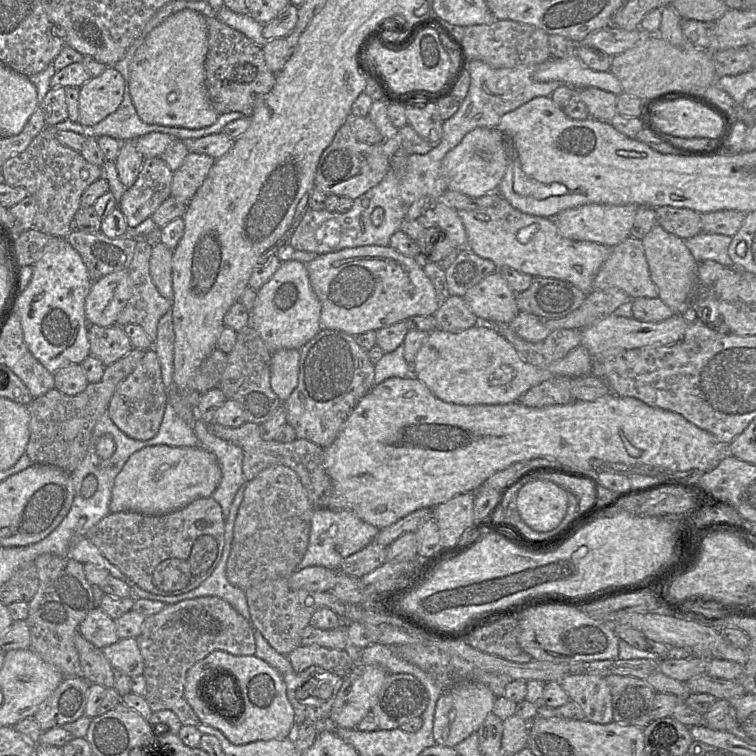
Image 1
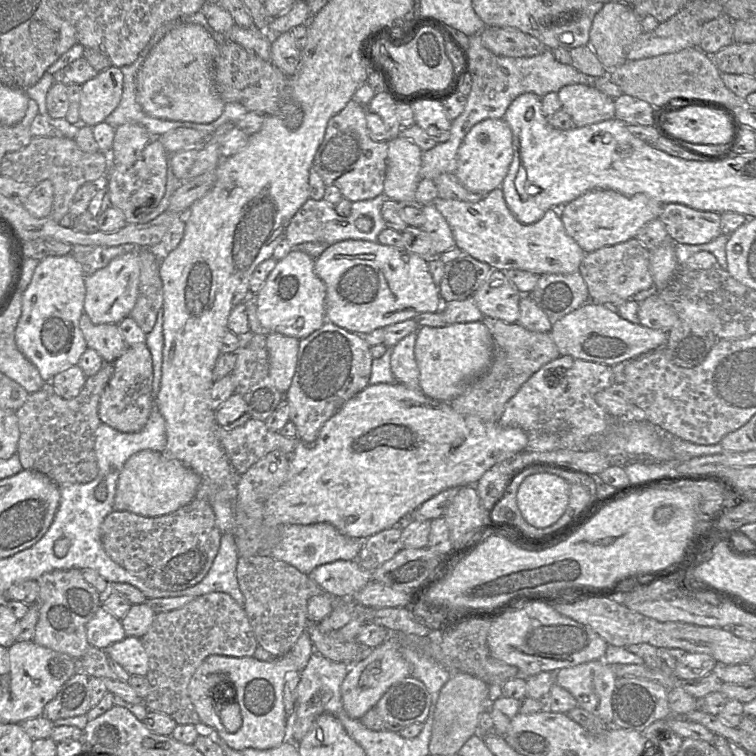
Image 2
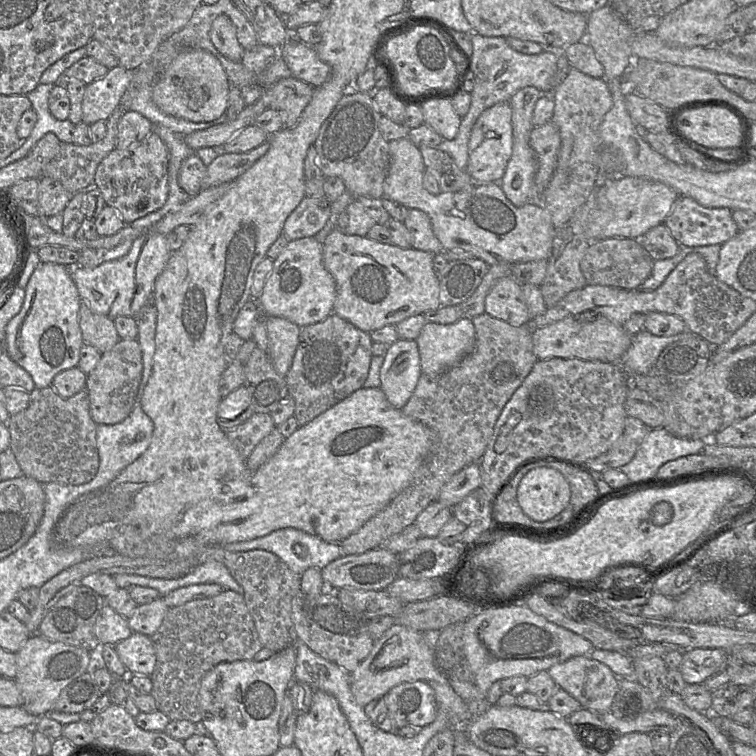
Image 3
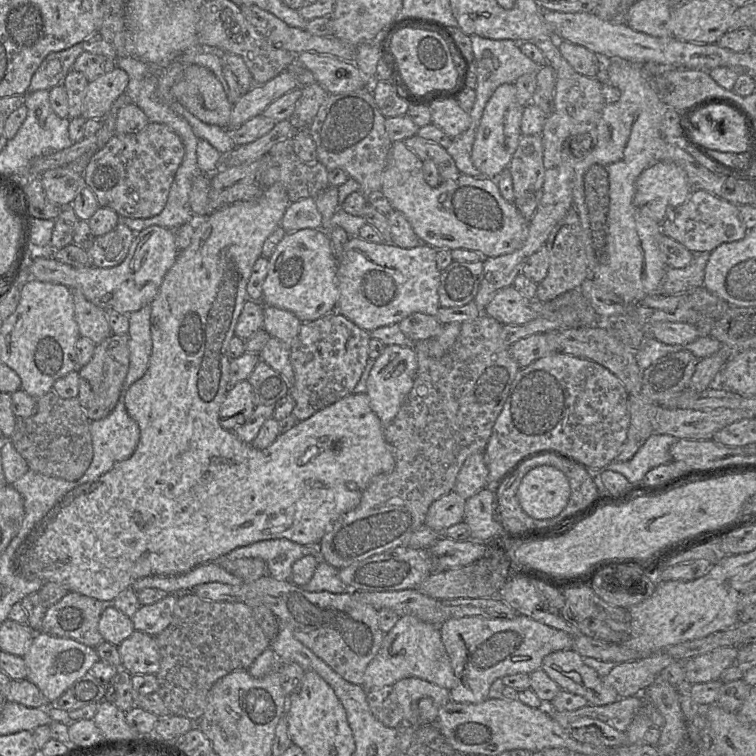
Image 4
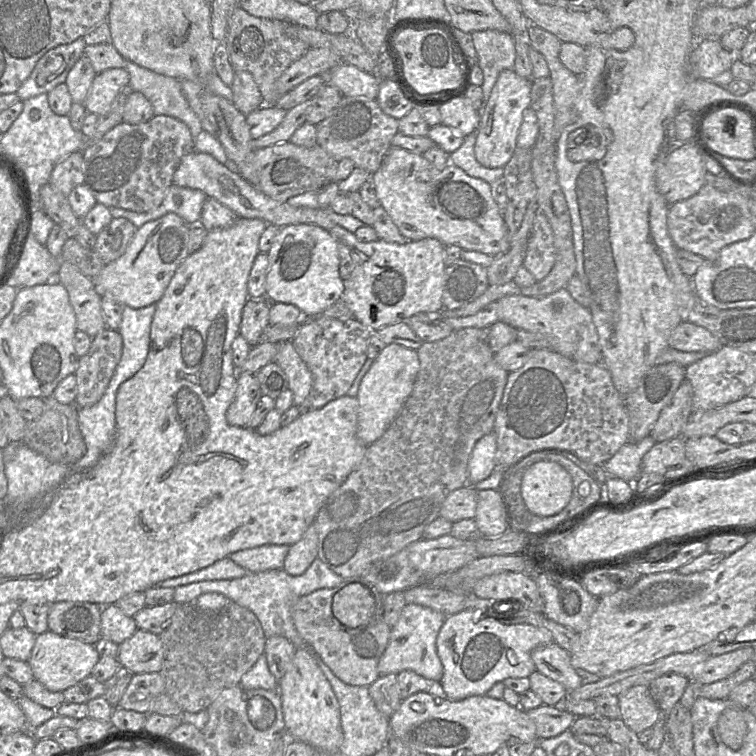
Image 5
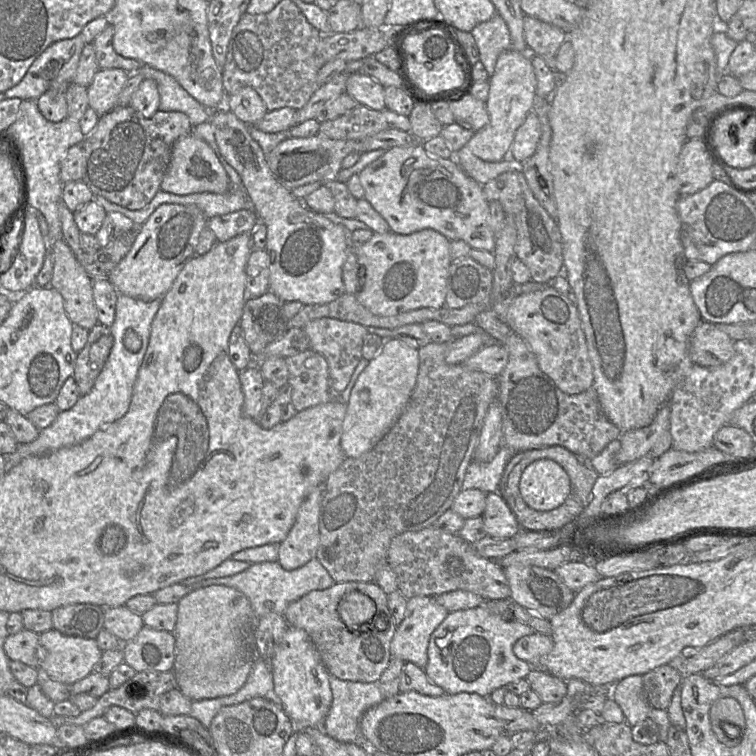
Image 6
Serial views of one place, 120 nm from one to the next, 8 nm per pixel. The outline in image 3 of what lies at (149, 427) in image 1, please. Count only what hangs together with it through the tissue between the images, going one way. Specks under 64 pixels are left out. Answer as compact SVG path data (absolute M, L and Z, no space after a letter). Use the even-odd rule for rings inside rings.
M119 339L100 359L86 377L90 415L96 424L122 422L131 412L143 370L142 351L137 339Z

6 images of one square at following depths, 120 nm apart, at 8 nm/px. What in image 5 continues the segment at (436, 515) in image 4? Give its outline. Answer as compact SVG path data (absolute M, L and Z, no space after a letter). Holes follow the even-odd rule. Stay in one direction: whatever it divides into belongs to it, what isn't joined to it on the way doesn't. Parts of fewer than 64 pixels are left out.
M465 485L452 491L443 501L440 517L455 523L464 519L474 519L478 491L472 485Z

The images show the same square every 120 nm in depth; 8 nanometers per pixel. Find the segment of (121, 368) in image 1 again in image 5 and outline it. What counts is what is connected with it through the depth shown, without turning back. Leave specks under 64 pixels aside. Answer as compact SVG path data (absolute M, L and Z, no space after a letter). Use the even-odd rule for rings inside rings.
M53 396L43 400L44 410L38 418L27 421L22 443L52 463L73 464L86 452L86 445L78 424L78 407L75 403L60 403Z

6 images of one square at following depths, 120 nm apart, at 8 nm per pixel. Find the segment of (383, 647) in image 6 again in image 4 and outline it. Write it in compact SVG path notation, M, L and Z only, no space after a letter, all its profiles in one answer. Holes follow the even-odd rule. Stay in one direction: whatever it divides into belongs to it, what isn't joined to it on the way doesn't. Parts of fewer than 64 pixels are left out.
M270 575L239 585L208 582L189 590L205 600L245 602L251 608L265 605L281 624L291 629L297 640L353 684L363 685L366 668L380 650L385 636L379 628L378 611L371 604L363 602L357 592L309 592L291 580L277 580Z

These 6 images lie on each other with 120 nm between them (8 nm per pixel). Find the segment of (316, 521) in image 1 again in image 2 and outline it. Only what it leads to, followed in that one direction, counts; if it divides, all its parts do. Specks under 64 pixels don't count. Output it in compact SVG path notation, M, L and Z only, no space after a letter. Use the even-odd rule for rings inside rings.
M328 523L284 525L281 540L271 551L271 557L295 567L305 575L309 575L315 568L323 564L332 563L337 560L356 560L365 543L365 538L345 536ZM308 547L311 547L312 550L307 551Z

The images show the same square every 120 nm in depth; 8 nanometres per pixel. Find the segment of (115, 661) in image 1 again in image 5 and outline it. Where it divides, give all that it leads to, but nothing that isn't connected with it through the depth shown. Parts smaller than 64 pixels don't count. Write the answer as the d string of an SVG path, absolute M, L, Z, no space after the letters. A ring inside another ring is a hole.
M137 629L130 638L119 644L117 659L133 675L160 672L164 661L164 646L159 635L147 630Z

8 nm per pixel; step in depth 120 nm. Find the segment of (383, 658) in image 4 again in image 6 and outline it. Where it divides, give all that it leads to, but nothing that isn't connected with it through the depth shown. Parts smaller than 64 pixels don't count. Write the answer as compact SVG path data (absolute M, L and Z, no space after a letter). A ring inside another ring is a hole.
M415 596L407 600L404 619L397 626L390 645L391 656L424 669L431 634L449 611L435 597Z

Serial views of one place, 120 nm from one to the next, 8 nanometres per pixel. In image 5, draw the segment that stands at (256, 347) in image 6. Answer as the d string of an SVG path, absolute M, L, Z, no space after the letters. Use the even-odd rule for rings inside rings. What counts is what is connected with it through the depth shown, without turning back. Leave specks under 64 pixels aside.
M248 298L244 305L239 333L251 346L255 346L260 342L263 331L270 325L270 303L277 302Z

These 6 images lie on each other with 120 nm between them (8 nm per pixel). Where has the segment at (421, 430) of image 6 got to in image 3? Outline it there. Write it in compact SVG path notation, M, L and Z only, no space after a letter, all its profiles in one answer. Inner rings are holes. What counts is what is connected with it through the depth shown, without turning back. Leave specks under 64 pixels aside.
M487 313L471 319L475 327L475 346L460 362L437 377L421 373L416 388L401 409L411 419L419 421L435 433L435 443L423 465L415 473L410 485L400 492L382 511L368 520L360 529L340 542L343 556L359 555L381 547L392 536L402 532L415 522L427 506L437 501L443 486L460 470L473 462L479 462L494 432L494 426L504 406L522 384L538 358L533 352L532 330L527 324L511 326Z

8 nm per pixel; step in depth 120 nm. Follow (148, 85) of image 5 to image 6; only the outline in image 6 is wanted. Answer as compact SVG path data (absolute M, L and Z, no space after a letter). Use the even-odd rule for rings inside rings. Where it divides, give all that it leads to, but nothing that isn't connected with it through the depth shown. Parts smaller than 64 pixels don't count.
M143 66L134 73L157 83L161 111L178 111L186 114L192 126L210 121L211 112L194 99L171 75L150 66Z

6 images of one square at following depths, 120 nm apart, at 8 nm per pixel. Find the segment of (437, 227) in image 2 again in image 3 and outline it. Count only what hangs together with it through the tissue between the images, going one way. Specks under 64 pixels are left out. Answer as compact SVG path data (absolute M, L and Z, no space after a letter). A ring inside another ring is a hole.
M409 209L403 223L411 235L411 248L433 255L444 252L441 243L433 233L427 214L417 209Z

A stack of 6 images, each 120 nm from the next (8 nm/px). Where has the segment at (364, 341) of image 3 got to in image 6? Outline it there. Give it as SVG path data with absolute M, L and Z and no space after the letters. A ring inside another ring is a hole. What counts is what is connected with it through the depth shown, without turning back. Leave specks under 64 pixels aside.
M323 317L314 319L310 322L308 322L303 327L306 335L309 339L310 349L320 353L323 355L329 365L329 386L332 395L334 398L339 398L340 400L340 394L345 390L347 385L349 384L349 381L359 364L362 357L362 346L365 336L369 333L368 328L359 324L354 323L350 321L343 321L335 318L330 317Z

